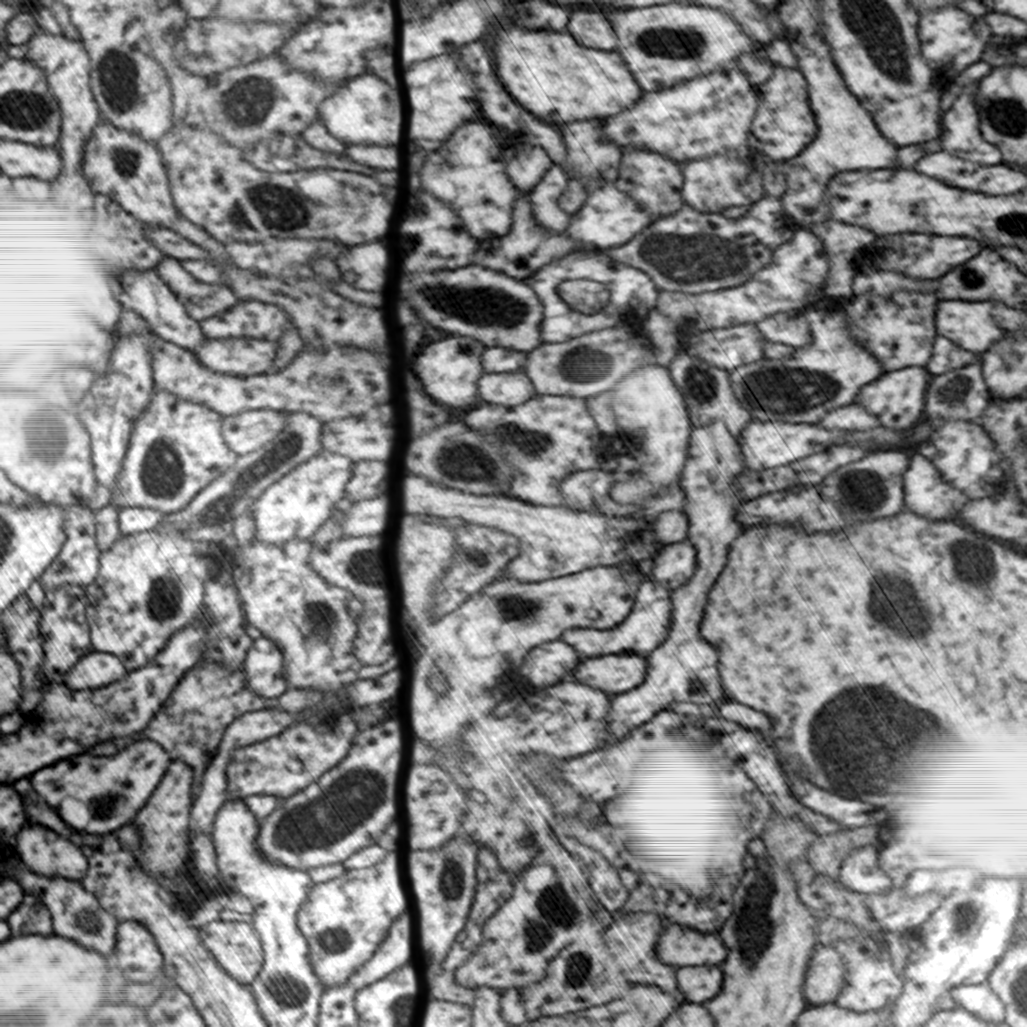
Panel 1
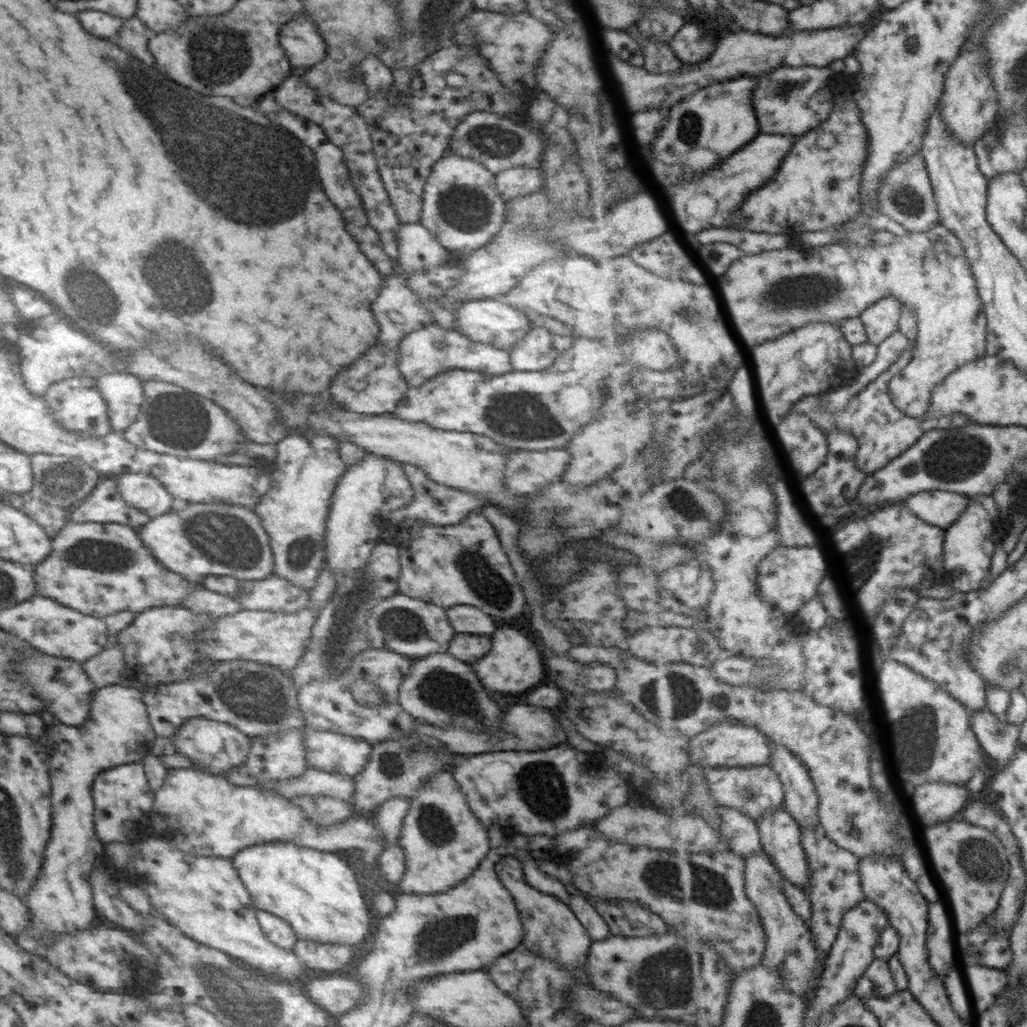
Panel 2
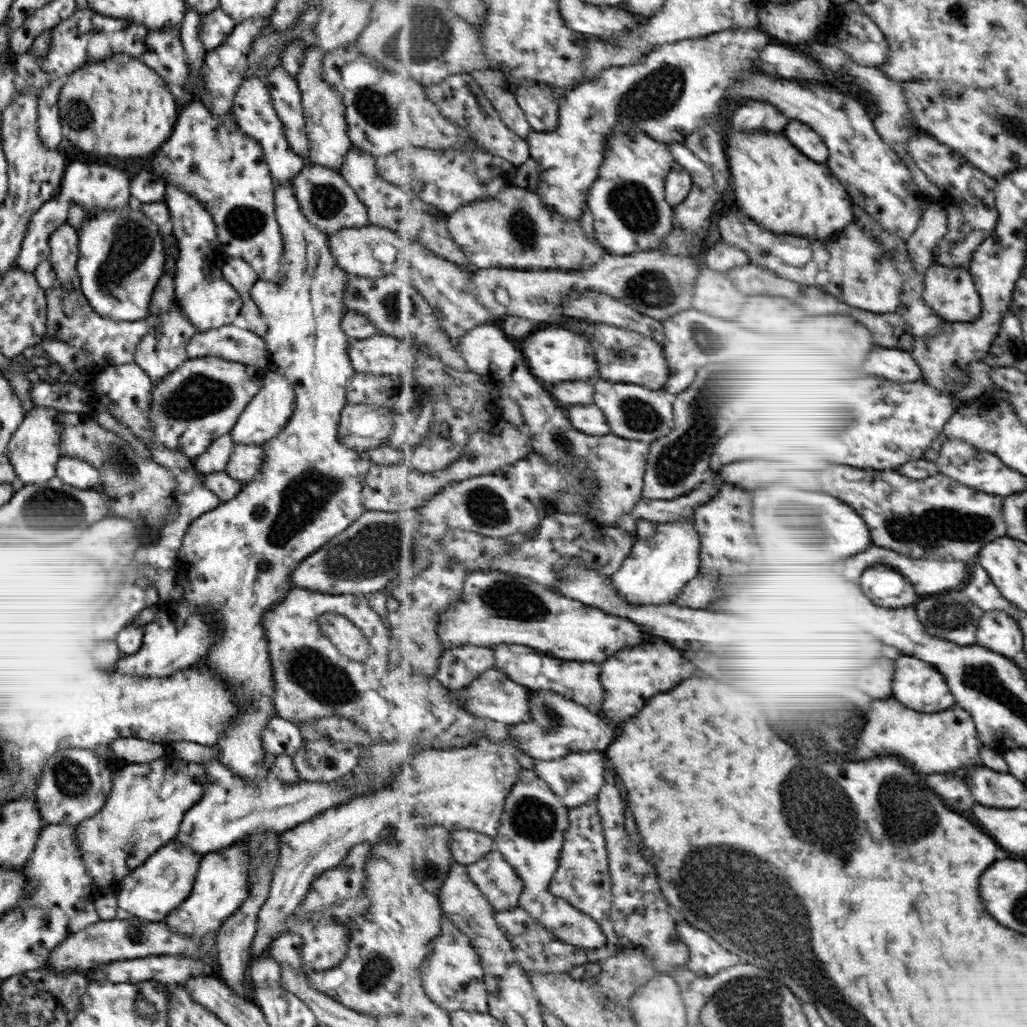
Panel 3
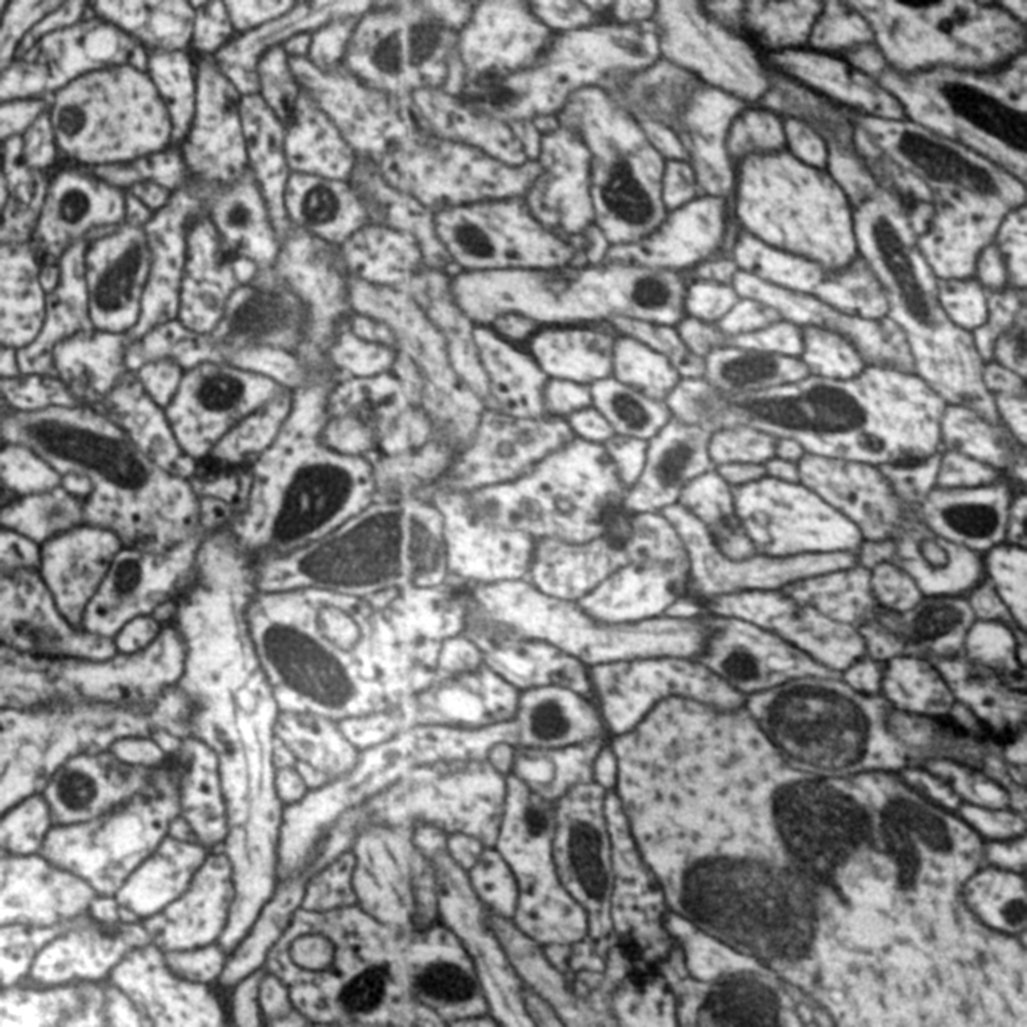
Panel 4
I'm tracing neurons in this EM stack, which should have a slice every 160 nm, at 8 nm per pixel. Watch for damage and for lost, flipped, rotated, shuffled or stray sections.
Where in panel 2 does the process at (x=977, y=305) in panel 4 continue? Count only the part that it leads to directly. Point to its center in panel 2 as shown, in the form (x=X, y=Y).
(x=120, y=800)

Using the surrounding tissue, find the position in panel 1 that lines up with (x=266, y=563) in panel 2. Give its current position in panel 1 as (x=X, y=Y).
(x=729, y=385)

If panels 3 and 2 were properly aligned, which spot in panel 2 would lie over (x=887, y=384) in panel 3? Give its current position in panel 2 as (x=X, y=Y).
(x=164, y=694)

